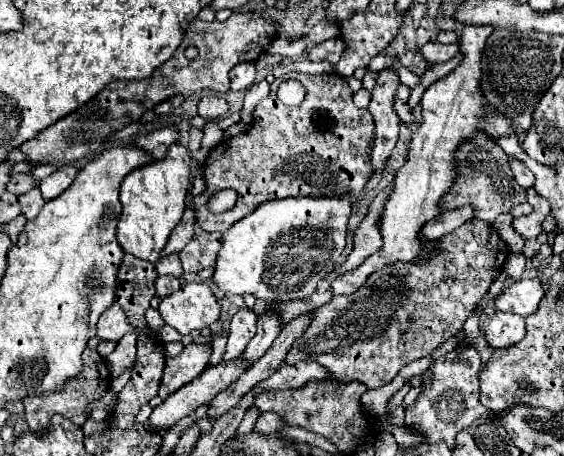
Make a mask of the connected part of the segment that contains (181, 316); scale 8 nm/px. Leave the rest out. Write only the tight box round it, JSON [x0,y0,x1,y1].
[159,283,221,335]

